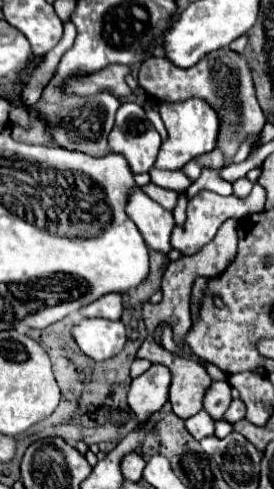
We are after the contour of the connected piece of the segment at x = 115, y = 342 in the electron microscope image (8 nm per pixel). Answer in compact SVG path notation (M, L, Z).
M81 319L71 331L79 349L93 361L105 361L117 355L125 341L125 325L109 319Z

